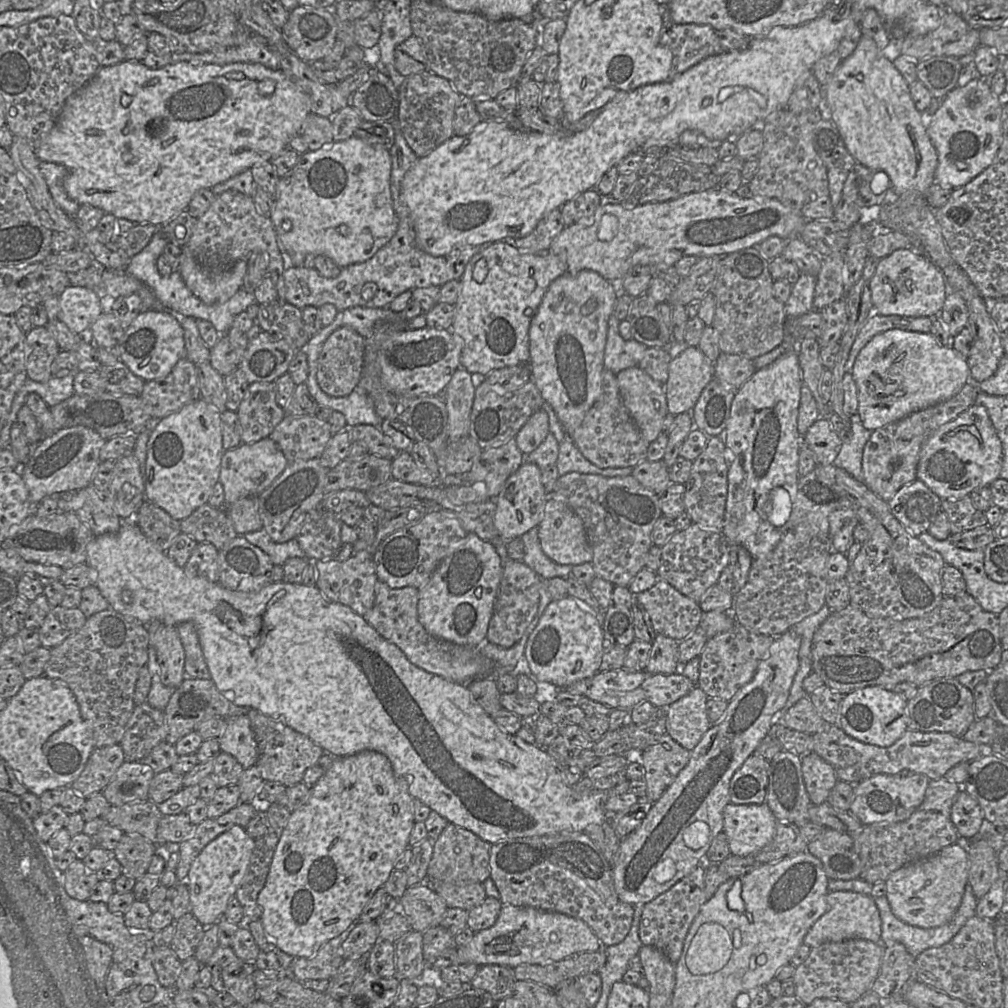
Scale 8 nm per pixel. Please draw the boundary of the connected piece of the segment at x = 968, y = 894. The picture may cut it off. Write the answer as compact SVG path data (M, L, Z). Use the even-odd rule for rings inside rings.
M969 883L966 884L963 899L953 918L946 924L932 928L920 928L907 924L898 919L892 912L887 897L880 896L874 898L875 904L879 910L882 921L881 944L891 945L893 943L901 943L905 946L908 953L913 957L917 957L928 948L940 947L950 942L964 926L967 920L976 915L976 907L979 899L974 895L973 889Z

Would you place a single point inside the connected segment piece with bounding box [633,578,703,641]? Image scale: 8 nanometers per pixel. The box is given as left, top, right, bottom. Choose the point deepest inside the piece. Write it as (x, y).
(672, 614)

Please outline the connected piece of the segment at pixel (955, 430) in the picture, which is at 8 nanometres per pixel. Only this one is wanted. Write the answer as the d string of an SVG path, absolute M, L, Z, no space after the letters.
M974 404L951 422L938 428L923 444L917 466L917 479L925 483L940 499L957 501L978 488L989 487L1000 478L1003 463L1001 441L992 425L986 408Z

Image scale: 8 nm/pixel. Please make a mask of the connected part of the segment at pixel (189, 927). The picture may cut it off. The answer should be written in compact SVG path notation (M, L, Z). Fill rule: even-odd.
M187 913L174 922L175 933L170 947L181 961L193 957L203 938L205 927L193 916Z

